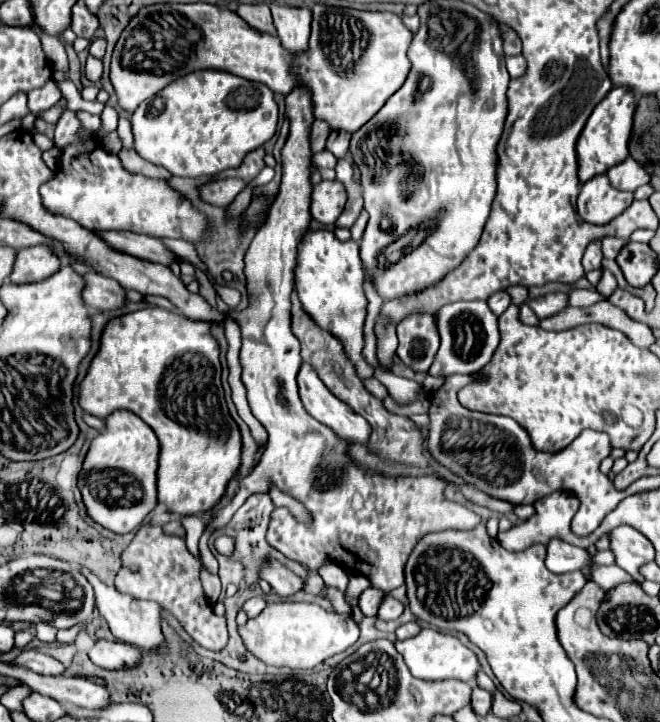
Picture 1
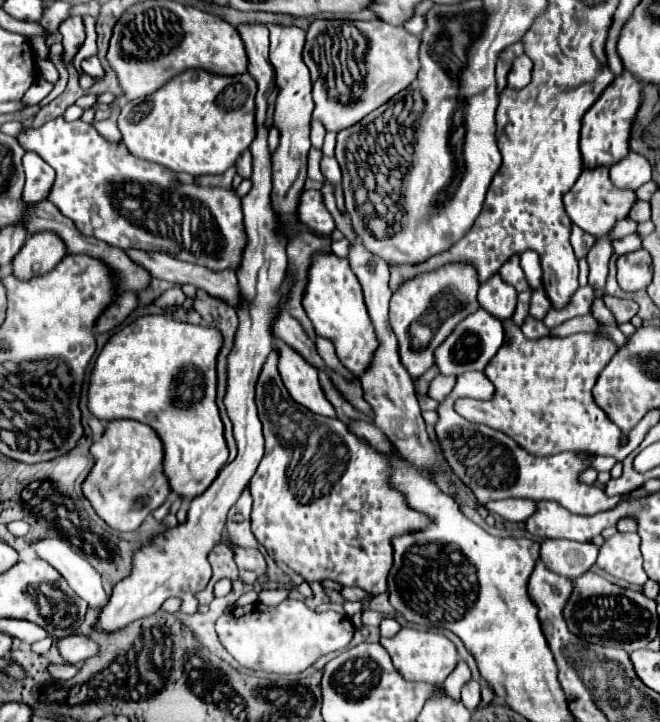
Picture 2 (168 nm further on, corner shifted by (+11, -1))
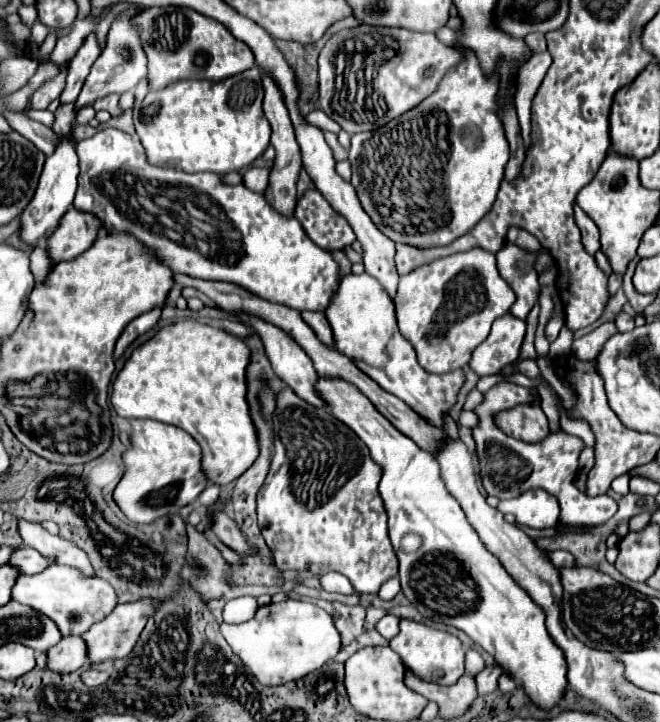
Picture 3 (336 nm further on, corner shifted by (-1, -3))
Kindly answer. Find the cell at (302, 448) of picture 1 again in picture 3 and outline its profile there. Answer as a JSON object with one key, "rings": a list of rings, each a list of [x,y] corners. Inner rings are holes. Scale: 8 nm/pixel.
{"rings":[[[284,389],[278,397],[276,397],[278,405],[274,411],[274,447],[276,453],[272,457],[272,465],[270,465],[270,473],[264,481],[264,485],[258,491],[258,525],[262,531],[262,537],[268,545],[268,549],[274,555],[276,567],[280,571],[312,571],[316,575],[324,575],[328,571],[338,571],[344,577],[350,579],[354,591],[358,593],[378,593],[380,585],[386,583],[390,577],[398,575],[398,561],[396,561],[396,553],[392,551],[390,539],[388,539],[388,527],[386,527],[386,513],[384,513],[384,505],[382,505],[382,497],[378,493],[378,483],[380,483],[380,465],[376,465],[368,453],[368,447],[346,427],[340,425],[340,421],[336,421],[336,417],[330,417],[328,409],[316,409],[312,405],[308,405],[306,401],[302,401],[300,397],[296,397],[296,393],[292,393],[292,389]]]}

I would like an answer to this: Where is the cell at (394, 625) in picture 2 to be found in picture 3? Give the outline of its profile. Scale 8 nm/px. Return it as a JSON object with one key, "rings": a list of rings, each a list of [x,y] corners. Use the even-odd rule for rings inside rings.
{"rings":[[[384,615],[378,623],[376,623],[376,631],[386,639],[386,641],[390,641],[392,637],[396,637],[396,633],[398,633],[398,623],[400,623],[400,619],[396,617],[396,615]]]}

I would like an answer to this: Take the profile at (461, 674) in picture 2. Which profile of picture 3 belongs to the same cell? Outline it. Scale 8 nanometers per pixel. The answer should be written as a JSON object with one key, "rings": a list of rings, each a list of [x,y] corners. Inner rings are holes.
{"rings":[[[468,649],[466,651],[466,671],[478,675],[482,667],[484,667],[484,659],[480,657],[480,653],[474,651],[474,649]]]}

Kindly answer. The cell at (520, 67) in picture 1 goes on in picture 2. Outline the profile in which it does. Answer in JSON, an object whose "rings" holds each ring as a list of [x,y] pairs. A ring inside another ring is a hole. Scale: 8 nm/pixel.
{"rings":[[[520,55],[514,59],[510,73],[508,73],[508,87],[512,89],[520,89],[524,85],[530,83],[530,75],[532,73],[532,61],[526,55]]]}

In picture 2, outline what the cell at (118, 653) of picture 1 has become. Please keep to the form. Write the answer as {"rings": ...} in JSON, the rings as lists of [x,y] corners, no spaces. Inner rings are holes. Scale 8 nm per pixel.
{"rings":[[[70,635],[70,637],[64,637],[64,639],[56,639],[54,641],[58,643],[58,651],[60,655],[68,661],[68,663],[80,663],[80,661],[88,661],[92,657],[96,657],[96,653],[100,651],[98,643],[94,643],[88,635]]]}

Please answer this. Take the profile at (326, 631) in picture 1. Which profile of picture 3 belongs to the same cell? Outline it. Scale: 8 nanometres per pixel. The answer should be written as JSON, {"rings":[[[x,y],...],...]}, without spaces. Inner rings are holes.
{"rings":[[[280,601],[260,607],[252,621],[242,625],[220,625],[222,637],[262,685],[284,685],[320,669],[340,651],[340,633],[332,617],[306,601]]]}

